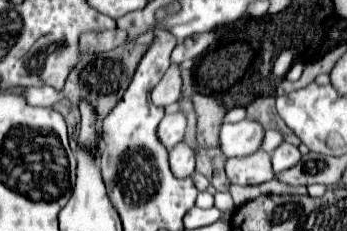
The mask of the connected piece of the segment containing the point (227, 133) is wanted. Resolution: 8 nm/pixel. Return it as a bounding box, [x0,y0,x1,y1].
[221,119,265,157]

